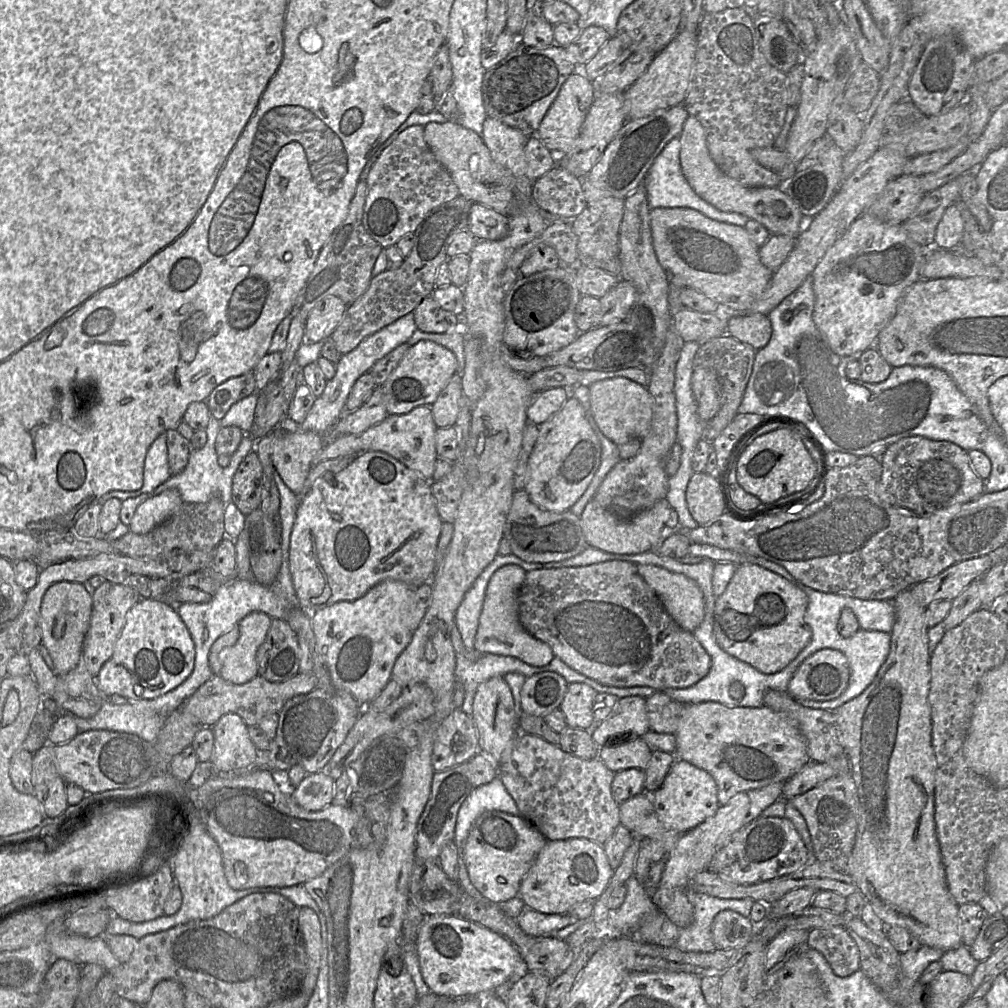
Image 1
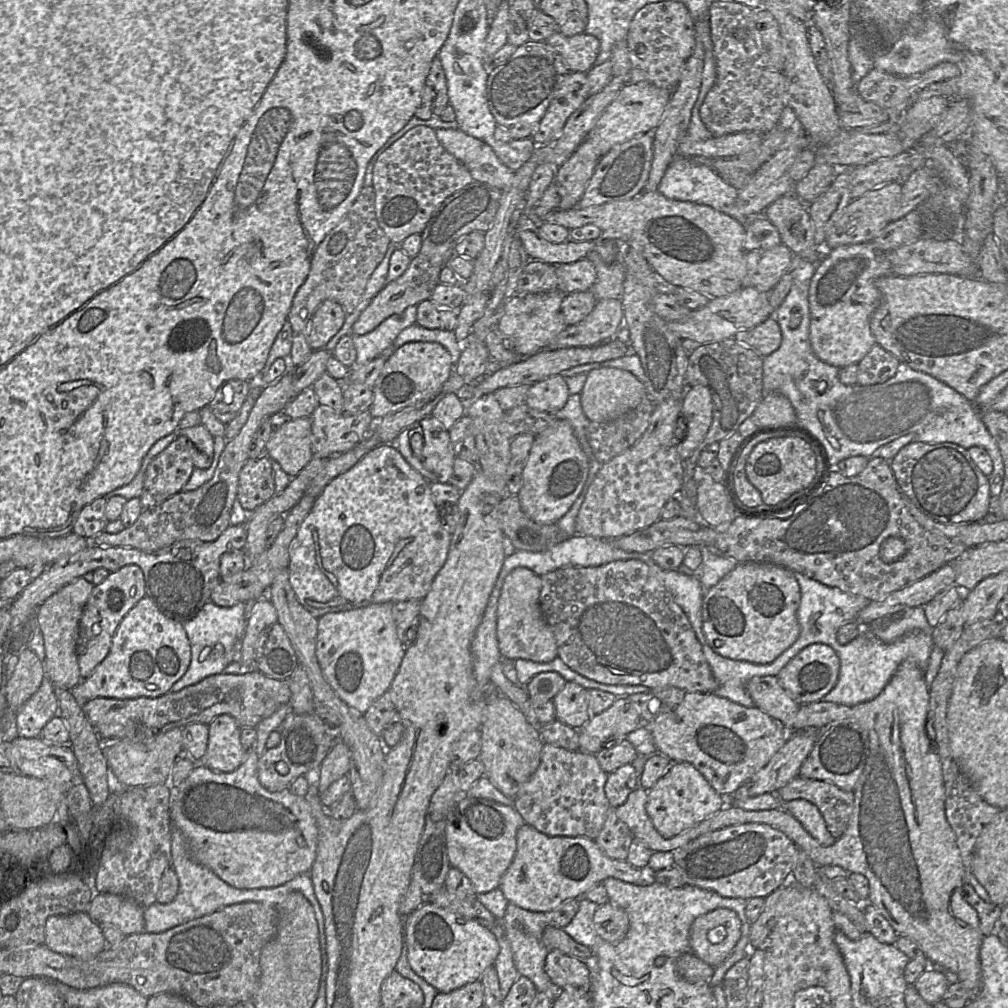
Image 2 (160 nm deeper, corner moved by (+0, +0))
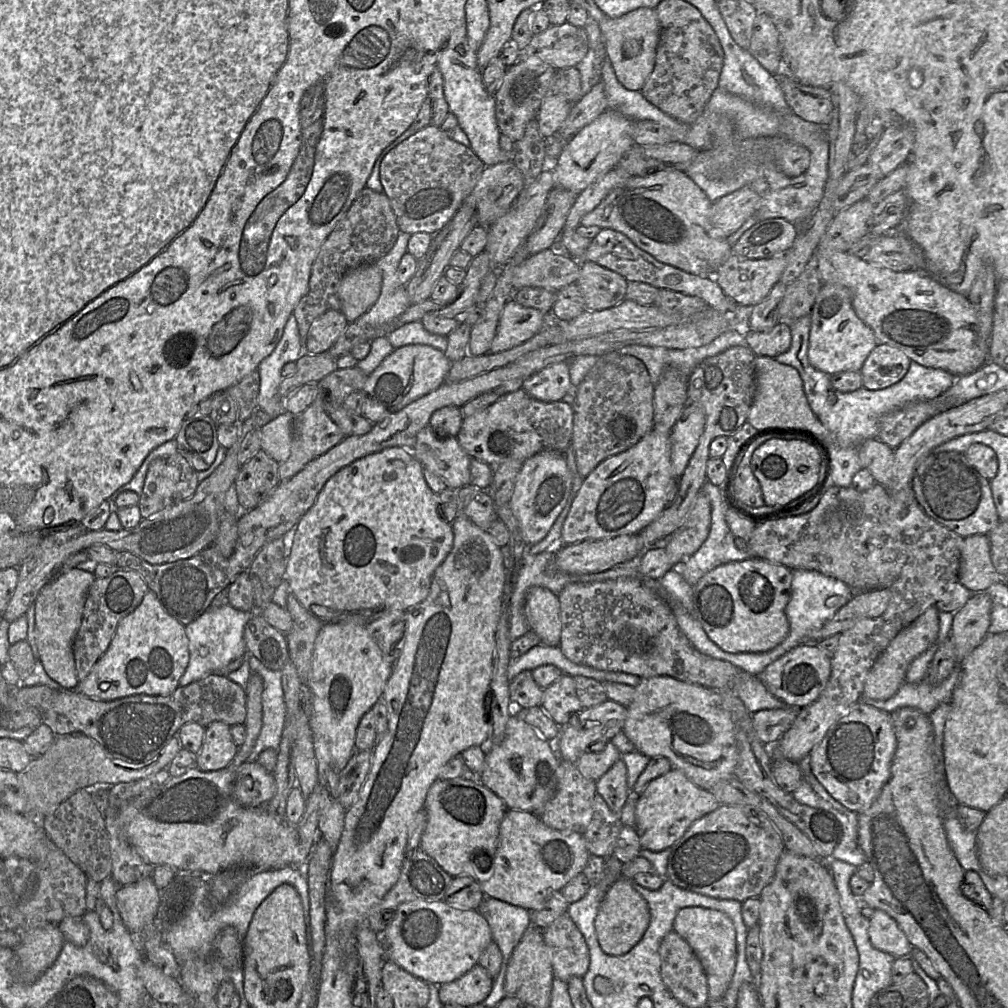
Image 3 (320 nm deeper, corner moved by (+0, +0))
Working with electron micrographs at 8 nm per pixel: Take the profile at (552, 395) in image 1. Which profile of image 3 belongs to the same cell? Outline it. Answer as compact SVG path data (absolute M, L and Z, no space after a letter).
M558 362L527 377L521 386L529 396L541 402L561 401L571 385L569 363Z

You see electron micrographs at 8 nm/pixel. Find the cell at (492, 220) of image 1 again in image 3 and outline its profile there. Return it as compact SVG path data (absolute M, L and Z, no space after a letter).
M601 229L591 239L586 252L578 262L591 261L620 274L627 282L642 282L657 289L669 289L702 299L708 307L727 313L736 310L738 303L729 298L714 277L700 277L657 261L647 252L635 246L625 235L611 229Z

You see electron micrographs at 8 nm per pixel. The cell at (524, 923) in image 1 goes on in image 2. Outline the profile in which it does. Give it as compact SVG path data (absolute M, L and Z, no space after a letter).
M508 903L502 918L502 925L510 943L514 965L519 975L527 977L534 984L537 992L551 993L556 998L561 988L551 982L544 969L549 950L542 942L542 933L547 926L553 926L550 925L549 913L532 912Z

